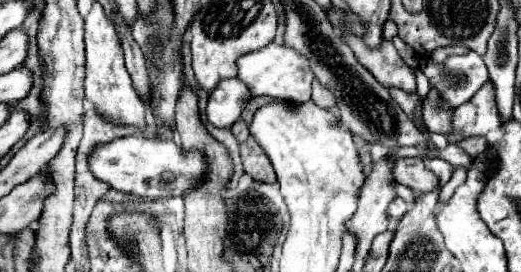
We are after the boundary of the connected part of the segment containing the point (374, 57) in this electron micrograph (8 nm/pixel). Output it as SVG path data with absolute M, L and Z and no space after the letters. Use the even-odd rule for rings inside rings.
M346 36L346 44L352 48L352 52L356 54L358 62L384 86L384 88L400 88L408 94L416 92L416 80L412 70L408 68L408 64L400 58L400 54L396 52L394 44L384 40L382 48L376 48L374 52L370 52L370 48L366 48L362 44L360 36Z

